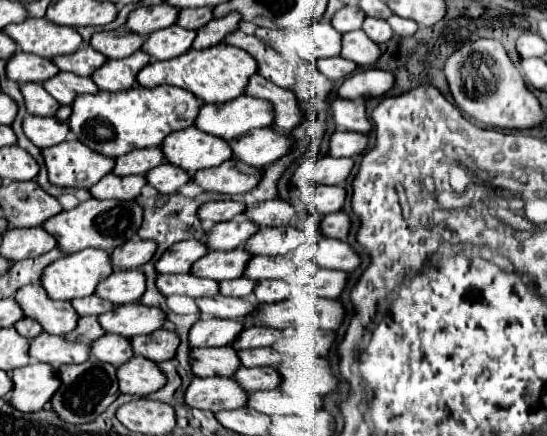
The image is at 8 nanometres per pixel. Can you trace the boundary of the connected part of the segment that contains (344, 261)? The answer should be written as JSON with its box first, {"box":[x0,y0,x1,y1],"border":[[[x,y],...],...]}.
{"box":[315,236,361,272],"border":[[[321,236],[317,242],[315,262],[319,268],[333,268],[343,272],[353,272],[361,264],[359,256],[351,250],[347,242],[325,238],[325,236]]]}

